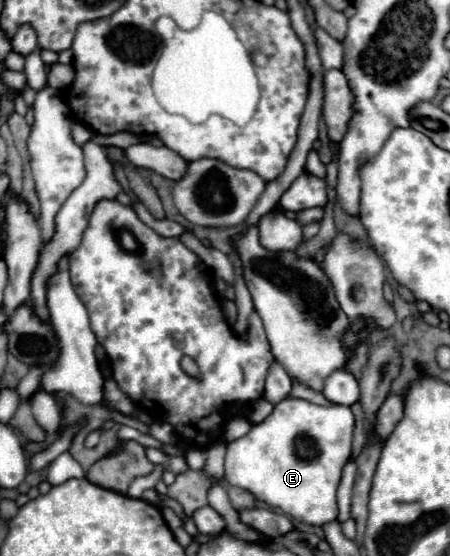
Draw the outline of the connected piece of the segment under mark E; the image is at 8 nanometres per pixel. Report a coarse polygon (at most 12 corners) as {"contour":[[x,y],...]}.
{"contour":[[283,400],[225,480],[301,524],[337,520],[349,406]]}

